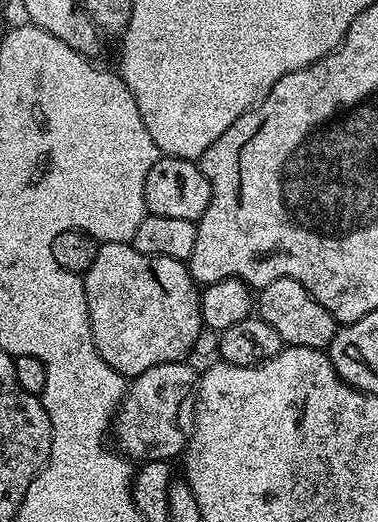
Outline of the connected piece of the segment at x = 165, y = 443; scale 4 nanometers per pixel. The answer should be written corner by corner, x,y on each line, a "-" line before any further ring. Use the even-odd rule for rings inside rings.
189,361
179,363
160,363
143,374
136,376
128,384
125,398
122,399
120,407
117,408
116,416
111,424
112,438
117,438
116,446
122,455
133,461
173,461
180,456
187,446
187,431
181,428
181,406
189,395
189,390
195,387
195,375
193,379
193,367

